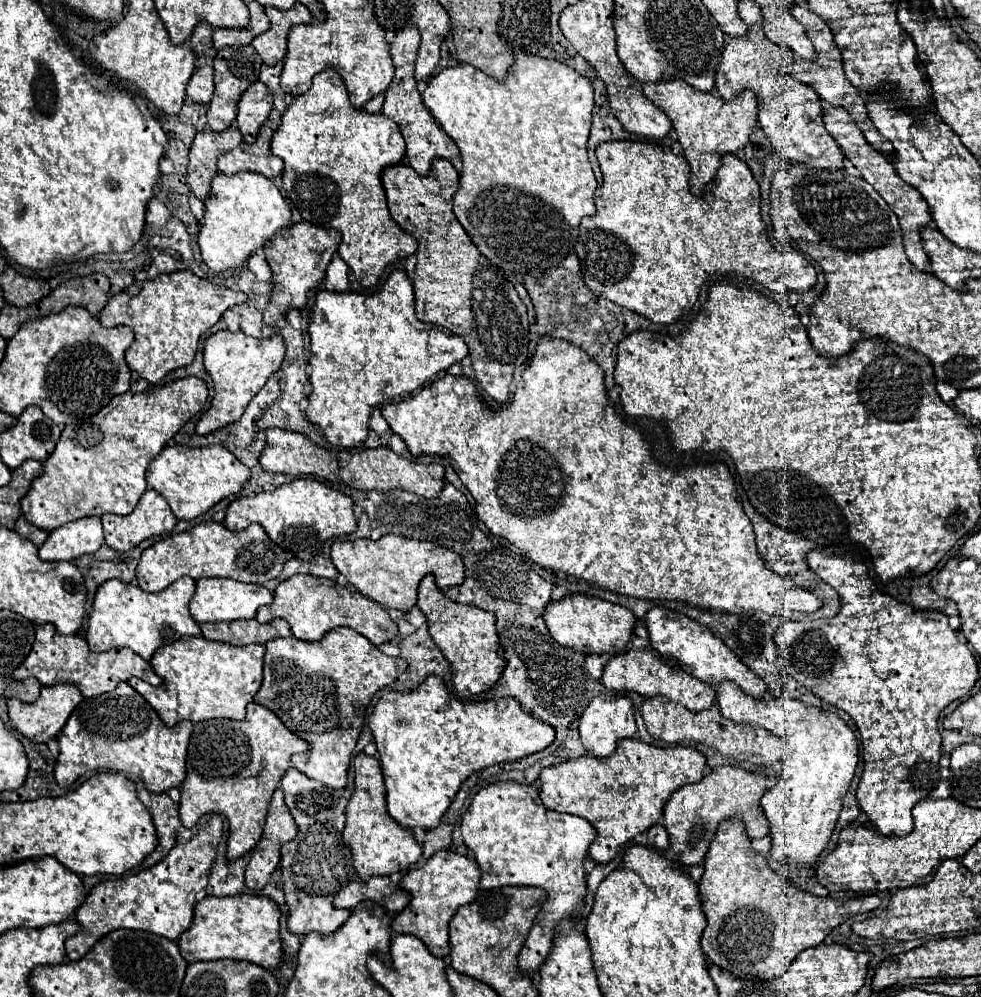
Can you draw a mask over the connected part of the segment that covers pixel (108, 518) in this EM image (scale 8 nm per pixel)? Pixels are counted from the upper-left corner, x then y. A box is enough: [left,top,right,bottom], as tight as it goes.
[101,490,177,552]

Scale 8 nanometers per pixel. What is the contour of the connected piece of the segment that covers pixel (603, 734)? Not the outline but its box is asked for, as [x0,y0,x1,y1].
[579,694,637,758]

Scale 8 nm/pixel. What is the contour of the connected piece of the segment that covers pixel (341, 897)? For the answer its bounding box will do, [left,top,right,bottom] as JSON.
[335,882,365,908]

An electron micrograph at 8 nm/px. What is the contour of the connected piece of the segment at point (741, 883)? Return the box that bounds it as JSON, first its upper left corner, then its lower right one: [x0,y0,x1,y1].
[699,818,881,980]

